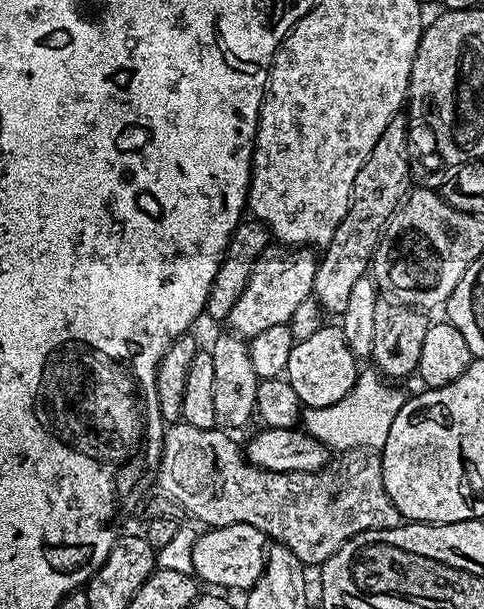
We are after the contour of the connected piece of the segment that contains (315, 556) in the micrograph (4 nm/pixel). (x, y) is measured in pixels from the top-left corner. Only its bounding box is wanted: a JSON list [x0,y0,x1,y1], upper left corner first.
[157,422,401,566]

